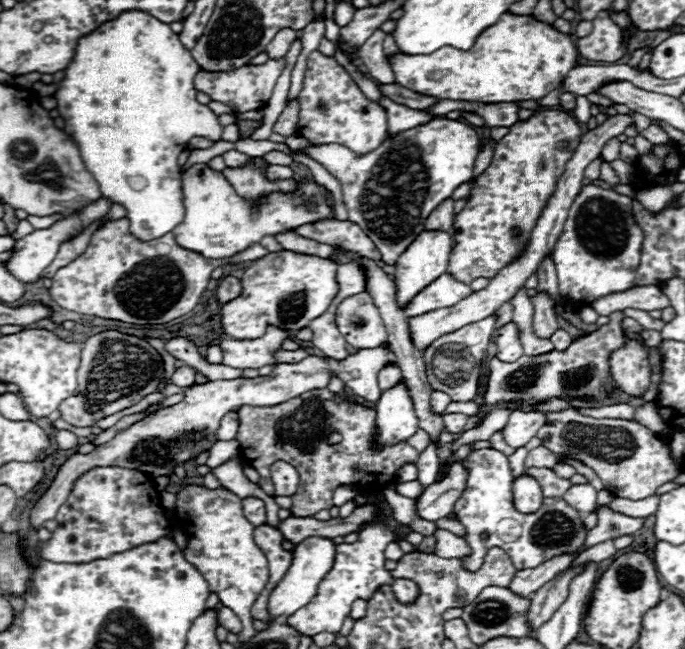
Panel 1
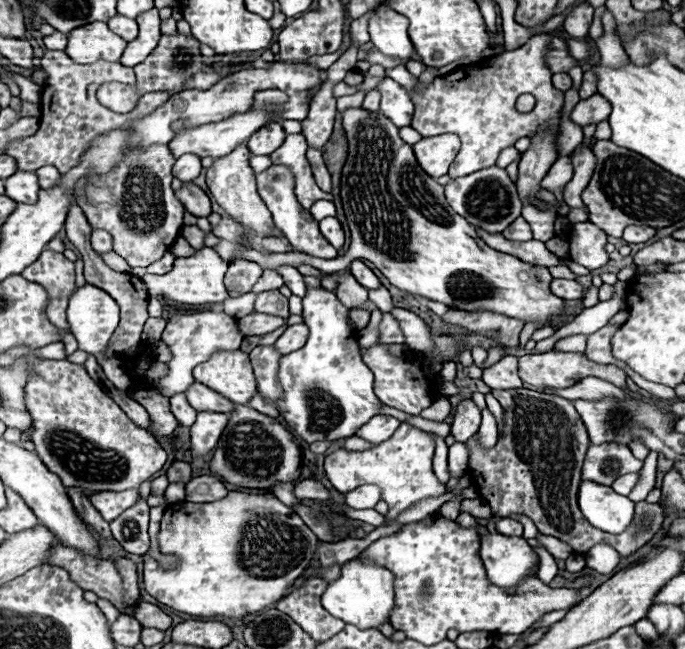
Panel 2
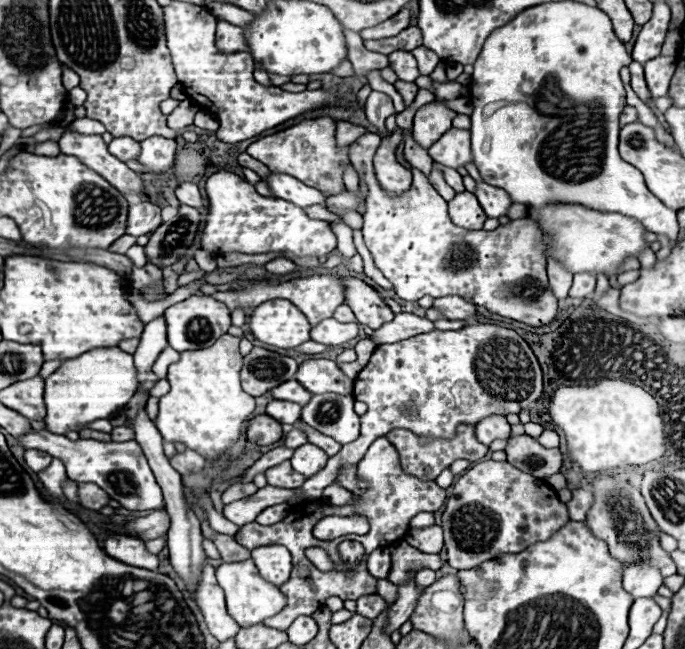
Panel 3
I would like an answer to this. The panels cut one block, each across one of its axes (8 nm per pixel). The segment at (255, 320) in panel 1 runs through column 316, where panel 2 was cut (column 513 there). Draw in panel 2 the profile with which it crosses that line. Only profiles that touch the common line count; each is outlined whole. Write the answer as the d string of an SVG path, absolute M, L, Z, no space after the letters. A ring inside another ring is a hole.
M348 108L342 112L342 126L348 140L348 156L340 178L340 202L352 232L350 248L336 262L316 264L322 272L338 272L342 264L350 264L354 258L370 260L396 288L410 294L418 294L450 308L460 310L492 310L504 316L516 316L524 322L548 322L564 312L564 300L552 296L552 274L544 268L524 264L522 260L504 252L480 248L476 242L476 230L452 208L444 198L444 186L430 178L416 162L412 146L402 142L398 128L380 112L368 112L364 108Z

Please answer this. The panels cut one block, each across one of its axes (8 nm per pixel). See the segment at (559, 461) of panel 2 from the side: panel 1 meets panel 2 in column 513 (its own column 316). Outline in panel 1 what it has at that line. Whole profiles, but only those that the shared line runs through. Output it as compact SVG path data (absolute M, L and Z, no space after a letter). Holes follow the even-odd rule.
M328 388L306 392L296 400L288 400L284 404L276 404L272 408L252 408L244 406L240 412L240 430L236 440L240 442L240 452L246 462L258 470L260 486L268 496L274 496L274 484L270 478L270 466L278 460L288 462L300 474L300 486L292 498L292 516L314 516L320 510L332 508L332 494L338 486L356 484L364 488L368 478L376 474L388 474L388 482L394 478L396 470L406 462L416 462L418 452L408 444L392 444L382 450L374 450L376 440L376 412L364 406L348 406ZM304 406L304 408L302 408ZM338 430L342 434L342 442L330 446L326 436ZM360 466L360 472L354 470Z

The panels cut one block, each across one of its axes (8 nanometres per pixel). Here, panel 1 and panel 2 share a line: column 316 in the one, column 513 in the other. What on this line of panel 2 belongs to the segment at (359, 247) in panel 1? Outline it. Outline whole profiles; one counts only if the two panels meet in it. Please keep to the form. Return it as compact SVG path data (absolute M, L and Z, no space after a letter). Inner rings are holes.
M520 216L502 232L502 236L508 240L514 240L514 242L526 242L526 240L532 240L532 230L530 230L528 222Z

